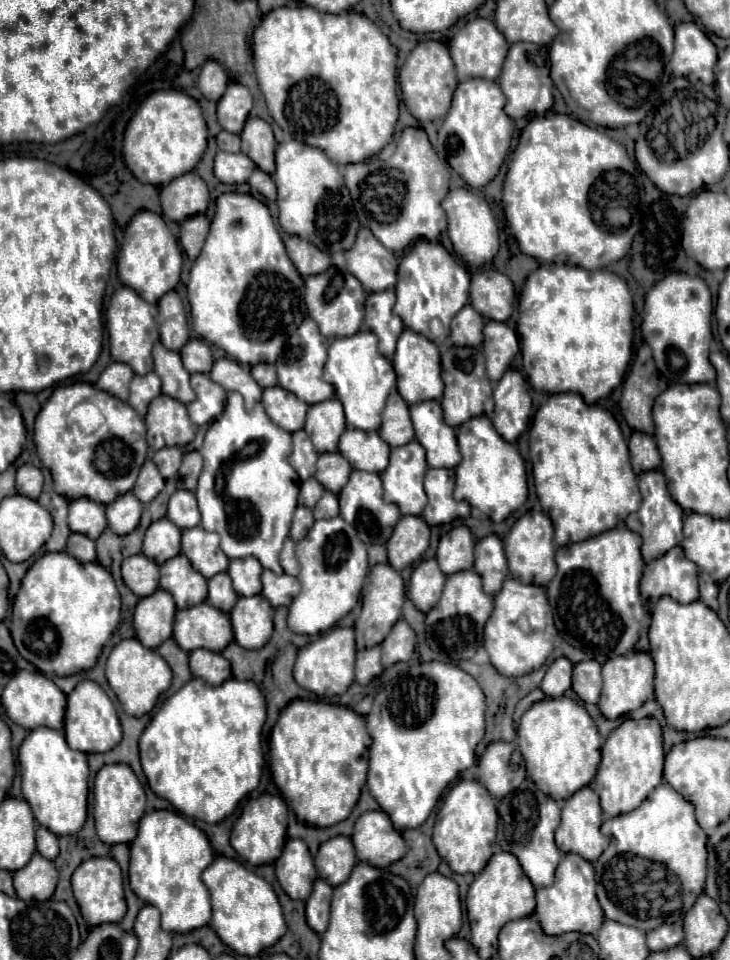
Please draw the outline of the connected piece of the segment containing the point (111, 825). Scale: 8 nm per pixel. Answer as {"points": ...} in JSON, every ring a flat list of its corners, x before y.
{"points":[[104,765,96,779,94,779,94,819,96,819,96,833,108,845,130,843,136,837,138,821,146,811,146,793,140,781,136,779,134,771,124,765]]}

